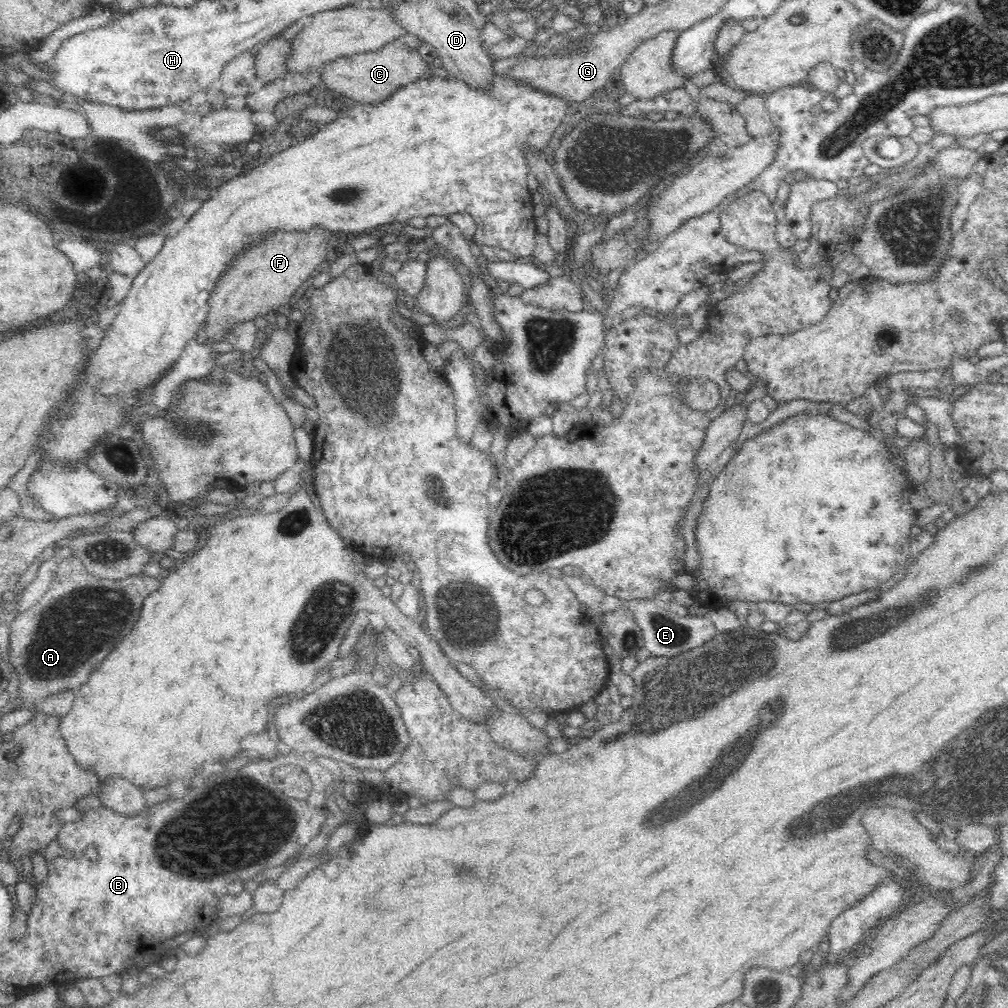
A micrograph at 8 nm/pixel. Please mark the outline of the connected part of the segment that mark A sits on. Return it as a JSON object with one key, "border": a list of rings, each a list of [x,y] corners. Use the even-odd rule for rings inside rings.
{"border":[[[74,555],[59,560],[48,592],[42,596],[42,600],[32,608],[19,610],[9,624],[9,662],[19,677],[18,705],[31,705],[48,695],[76,690],[88,682],[92,672],[116,648],[114,644],[118,644],[134,628],[144,598],[158,588],[160,588],[160,582],[144,573],[122,580],[96,578]]]}

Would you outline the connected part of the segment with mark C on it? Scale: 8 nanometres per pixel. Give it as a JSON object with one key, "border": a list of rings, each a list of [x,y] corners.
{"border":[[[404,38],[388,42],[378,51],[340,57],[321,66],[321,79],[325,88],[339,96],[347,97],[352,103],[377,105],[391,96],[401,86],[414,82],[420,77],[431,77],[432,71],[418,51],[411,50]]]}

